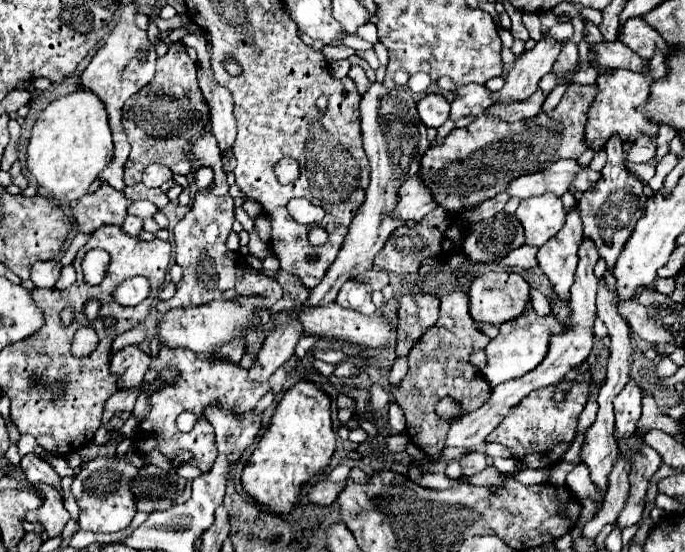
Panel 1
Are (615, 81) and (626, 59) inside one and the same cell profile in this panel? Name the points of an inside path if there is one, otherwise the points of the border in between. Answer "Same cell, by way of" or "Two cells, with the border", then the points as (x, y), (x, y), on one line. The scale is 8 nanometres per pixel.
Two cells, with the border (612, 70), (628, 69), (631, 71), (647, 73), (647, 60)

